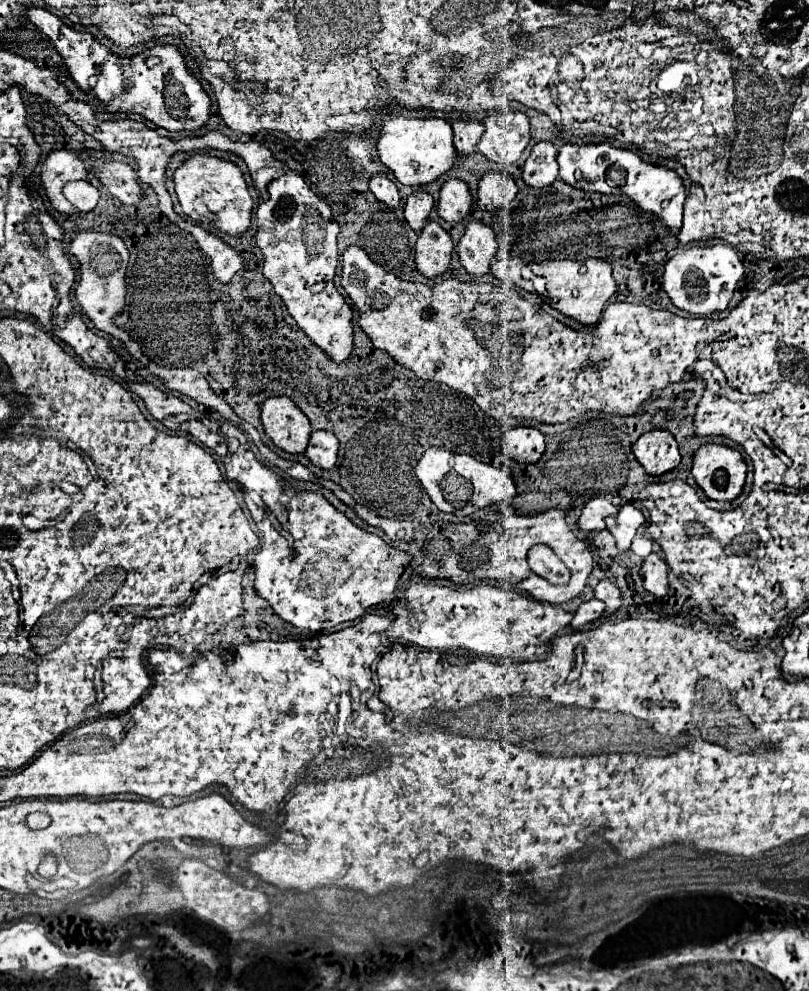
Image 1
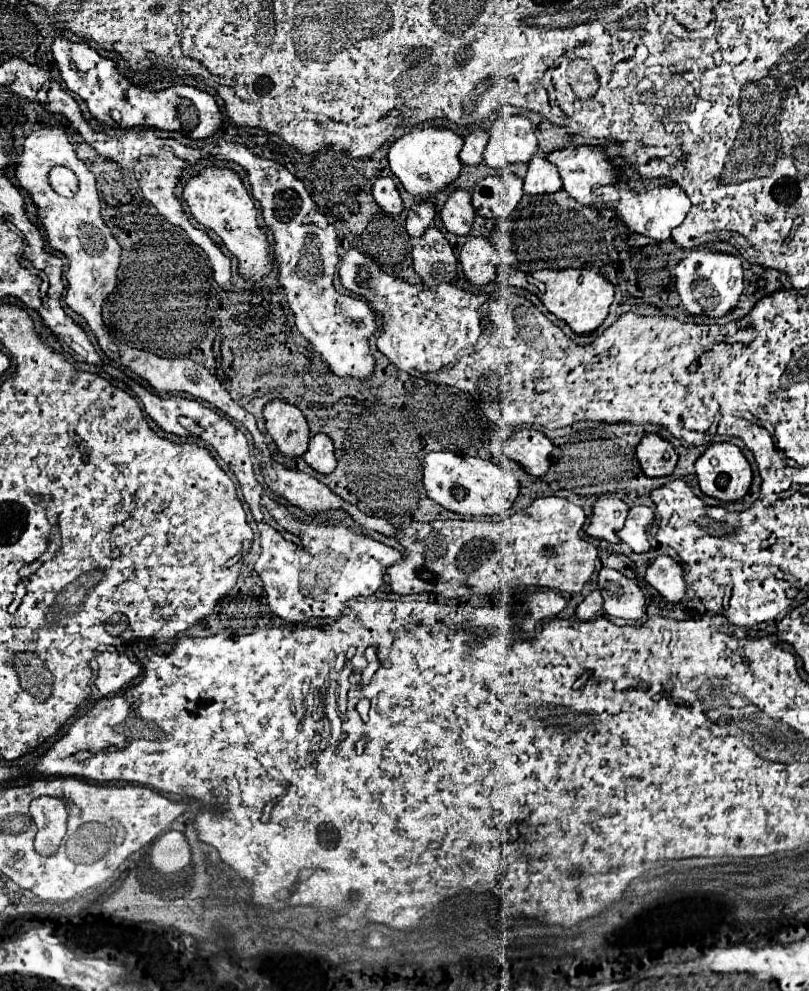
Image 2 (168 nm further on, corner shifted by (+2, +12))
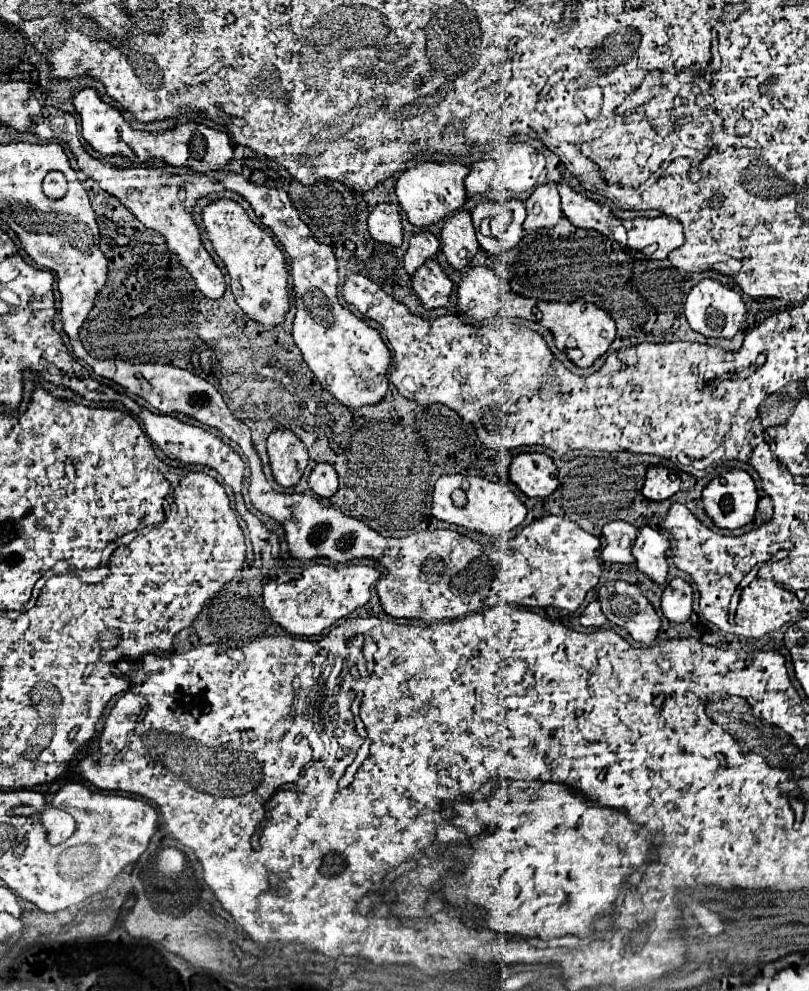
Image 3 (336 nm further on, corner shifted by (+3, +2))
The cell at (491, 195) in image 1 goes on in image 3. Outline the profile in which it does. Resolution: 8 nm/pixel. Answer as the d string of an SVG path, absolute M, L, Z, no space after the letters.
M520 199L510 201L482 201L472 211L472 223L478 235L478 243L484 251L500 255L518 245L524 237L522 223L526 209Z

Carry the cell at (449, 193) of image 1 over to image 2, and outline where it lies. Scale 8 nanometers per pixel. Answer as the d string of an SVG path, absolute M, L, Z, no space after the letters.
M457 189L449 195L447 203L441 209L443 227L453 235L467 235L471 231L475 211L471 205L471 193L465 189Z

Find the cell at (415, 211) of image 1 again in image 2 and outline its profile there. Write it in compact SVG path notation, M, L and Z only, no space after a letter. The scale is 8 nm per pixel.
M417 203L407 213L407 233L409 237L421 237L433 223L435 207L431 203Z

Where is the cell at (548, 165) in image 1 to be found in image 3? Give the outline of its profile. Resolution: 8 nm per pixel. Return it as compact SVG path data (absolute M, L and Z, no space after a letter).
M536 185L532 195L526 199L526 221L524 229L528 233L540 227L554 227L562 217L560 195L554 185Z

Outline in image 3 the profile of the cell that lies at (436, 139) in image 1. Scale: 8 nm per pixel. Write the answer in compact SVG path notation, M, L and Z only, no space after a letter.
M422 161L416 163L412 169L402 171L396 179L396 197L402 209L408 215L408 221L416 227L424 227L444 219L448 213L460 209L466 201L464 177L468 175L468 167L454 161Z

